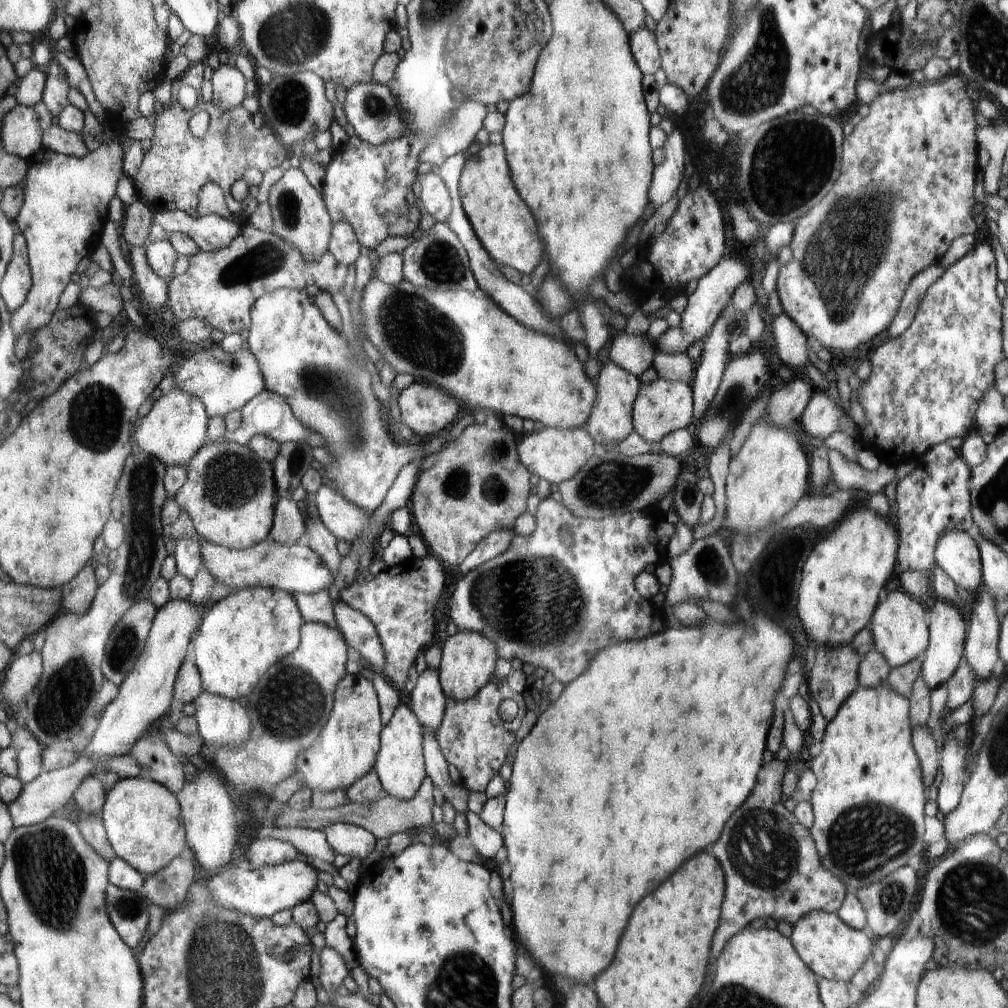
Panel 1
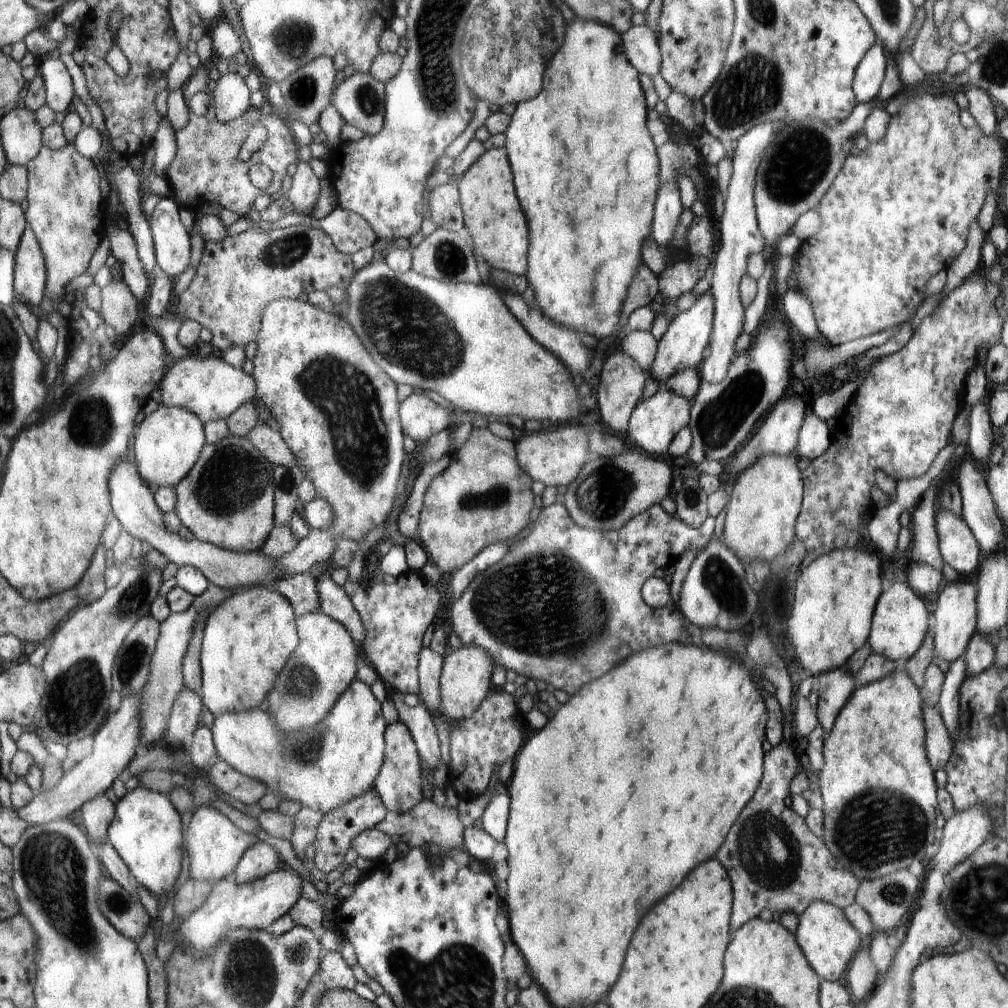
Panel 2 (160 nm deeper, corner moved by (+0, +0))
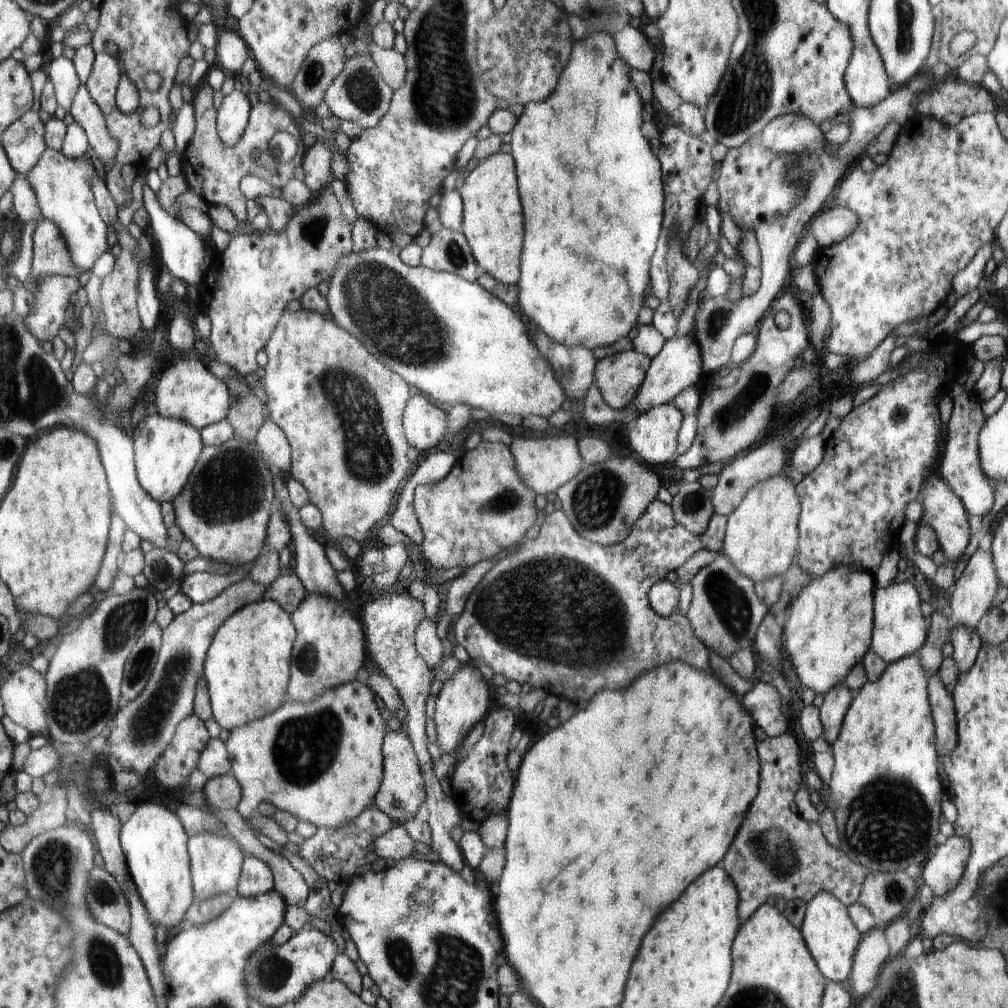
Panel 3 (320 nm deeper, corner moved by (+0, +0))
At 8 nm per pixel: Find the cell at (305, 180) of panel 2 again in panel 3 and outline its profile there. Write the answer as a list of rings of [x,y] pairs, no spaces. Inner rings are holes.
[[[316,141],[309,147],[303,160],[303,168],[306,171],[305,183],[312,189],[313,194],[319,188],[324,188],[330,176],[330,158],[333,152],[321,141]]]

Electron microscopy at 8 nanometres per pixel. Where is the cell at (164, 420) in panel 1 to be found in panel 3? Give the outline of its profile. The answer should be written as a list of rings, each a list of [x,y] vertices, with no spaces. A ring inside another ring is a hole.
[[[158,414],[146,416],[135,428],[135,449],[139,483],[154,499],[162,503],[172,502],[178,496],[192,474],[202,450],[201,432],[188,421],[171,419]]]

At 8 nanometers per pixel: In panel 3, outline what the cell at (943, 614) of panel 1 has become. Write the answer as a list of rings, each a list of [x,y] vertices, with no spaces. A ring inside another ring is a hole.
[[[978,548],[970,557],[962,576],[954,583],[954,592],[946,609],[948,616],[955,622],[955,626],[966,625],[976,629],[980,618],[984,616],[984,612],[990,608],[994,600],[994,594],[998,590],[998,577],[992,550],[986,551]]]

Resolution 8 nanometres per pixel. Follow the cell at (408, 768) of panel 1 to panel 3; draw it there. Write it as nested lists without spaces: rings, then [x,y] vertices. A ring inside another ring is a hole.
[[[405,729],[400,732],[389,730],[383,740],[384,776],[379,794],[375,796],[374,804],[378,810],[391,818],[394,826],[403,825],[404,822],[412,820],[414,814],[418,812],[420,804],[424,802],[424,796],[427,796],[424,794],[425,780],[422,780],[414,749]]]

